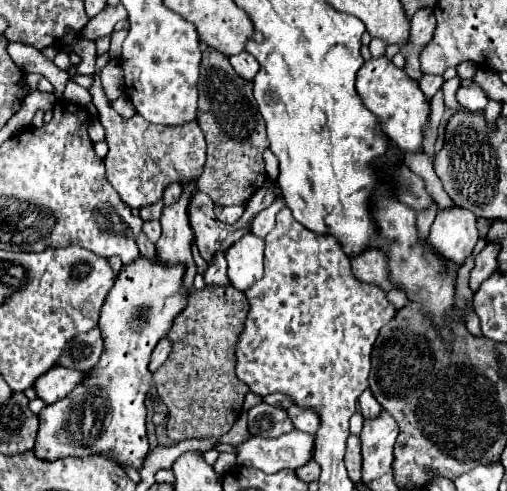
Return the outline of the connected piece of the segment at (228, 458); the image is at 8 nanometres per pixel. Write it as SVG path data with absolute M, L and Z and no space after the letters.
M221 452L213 468L218 474L225 474L236 464L236 456L233 453Z

